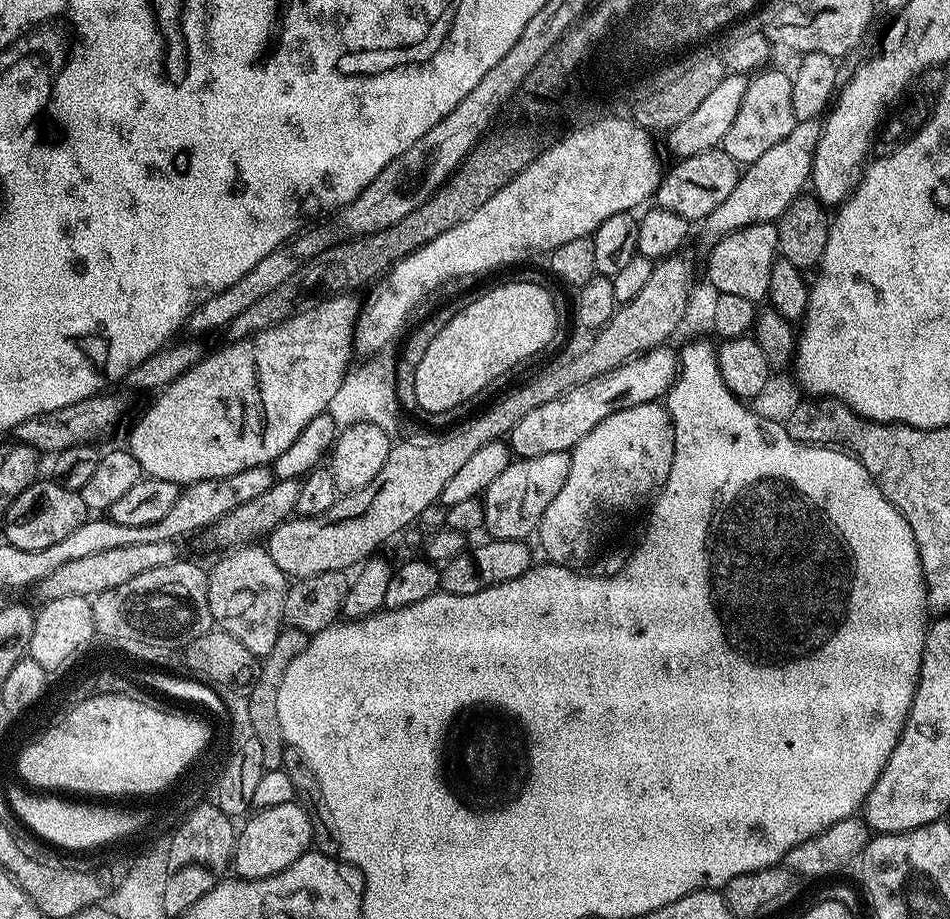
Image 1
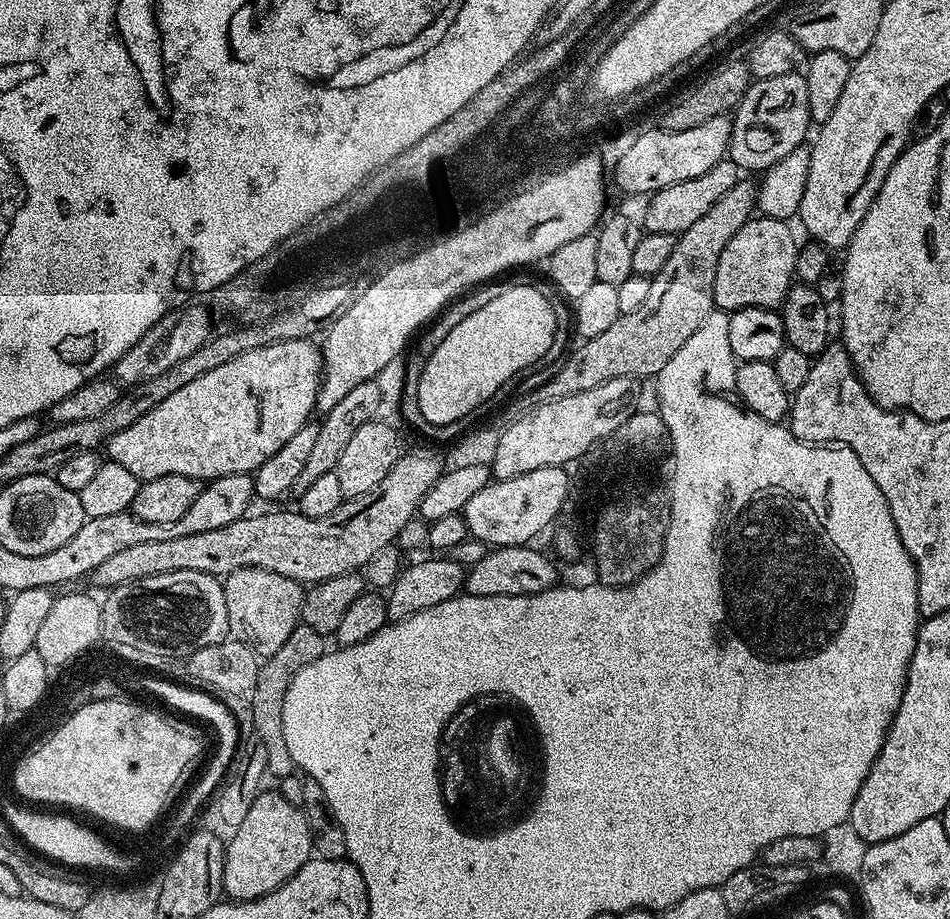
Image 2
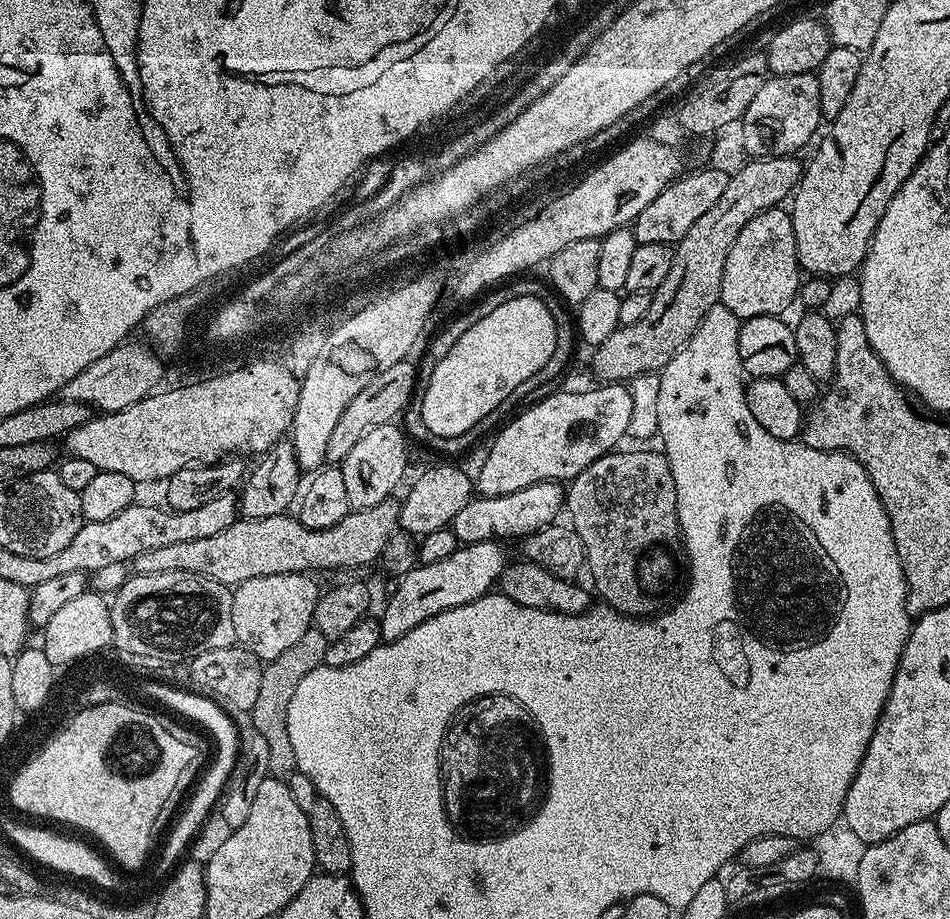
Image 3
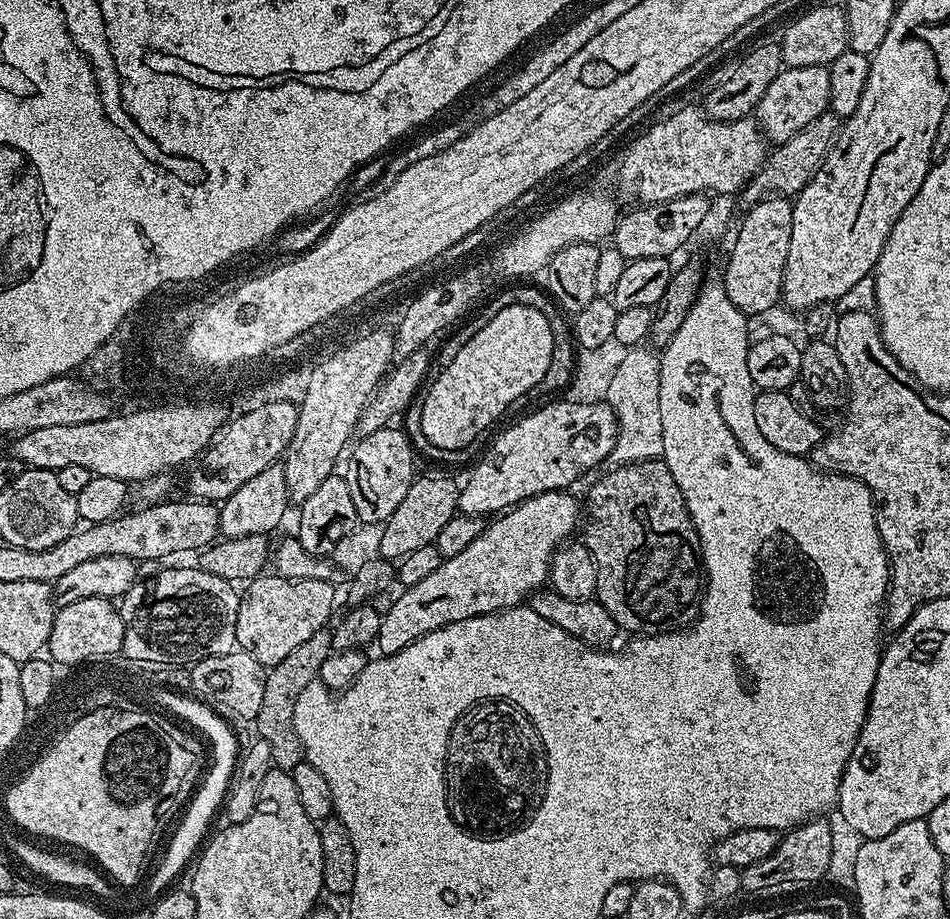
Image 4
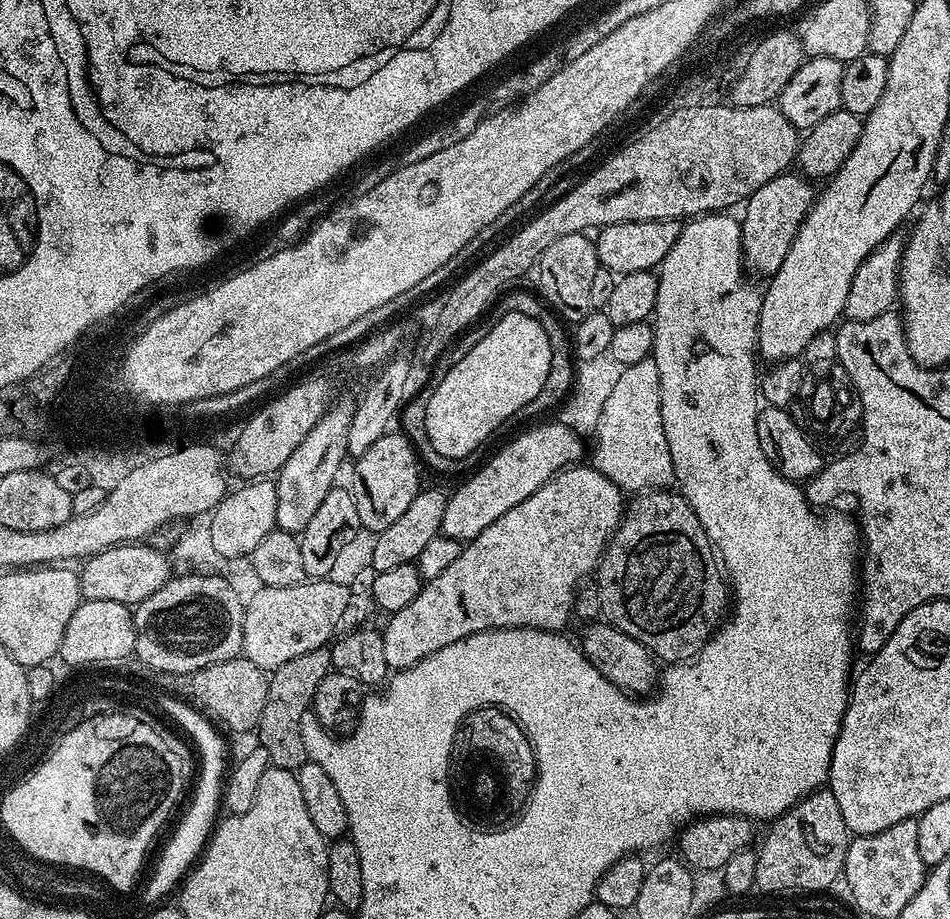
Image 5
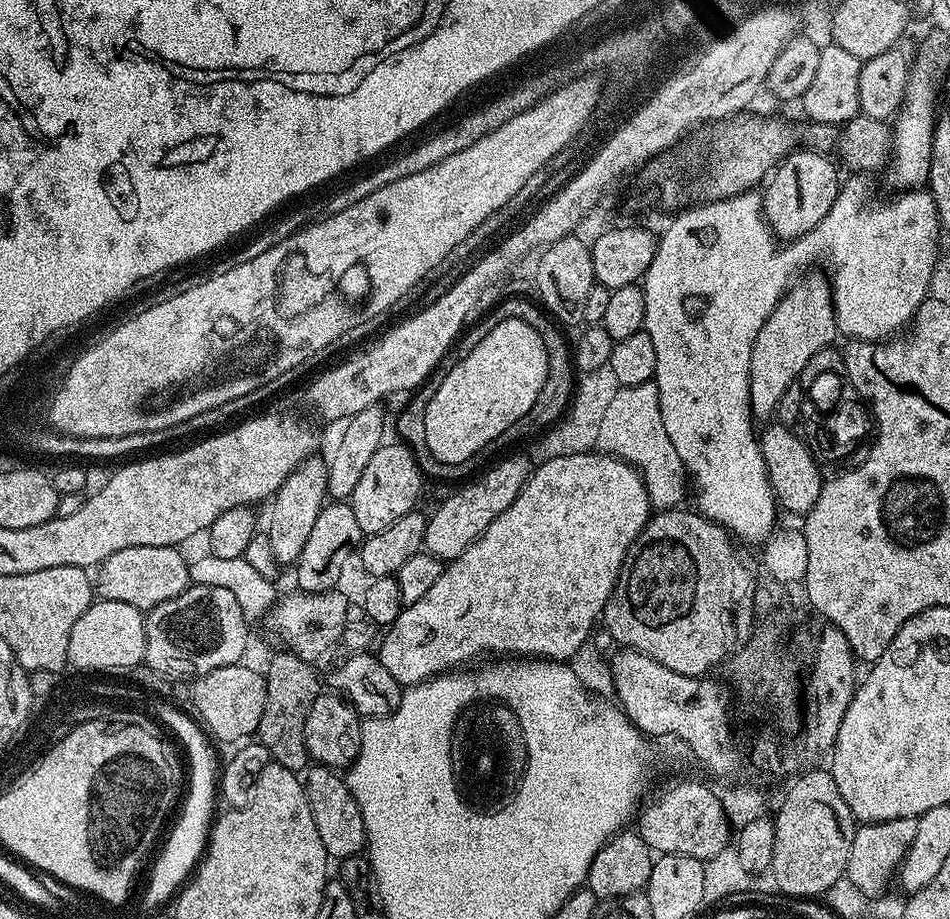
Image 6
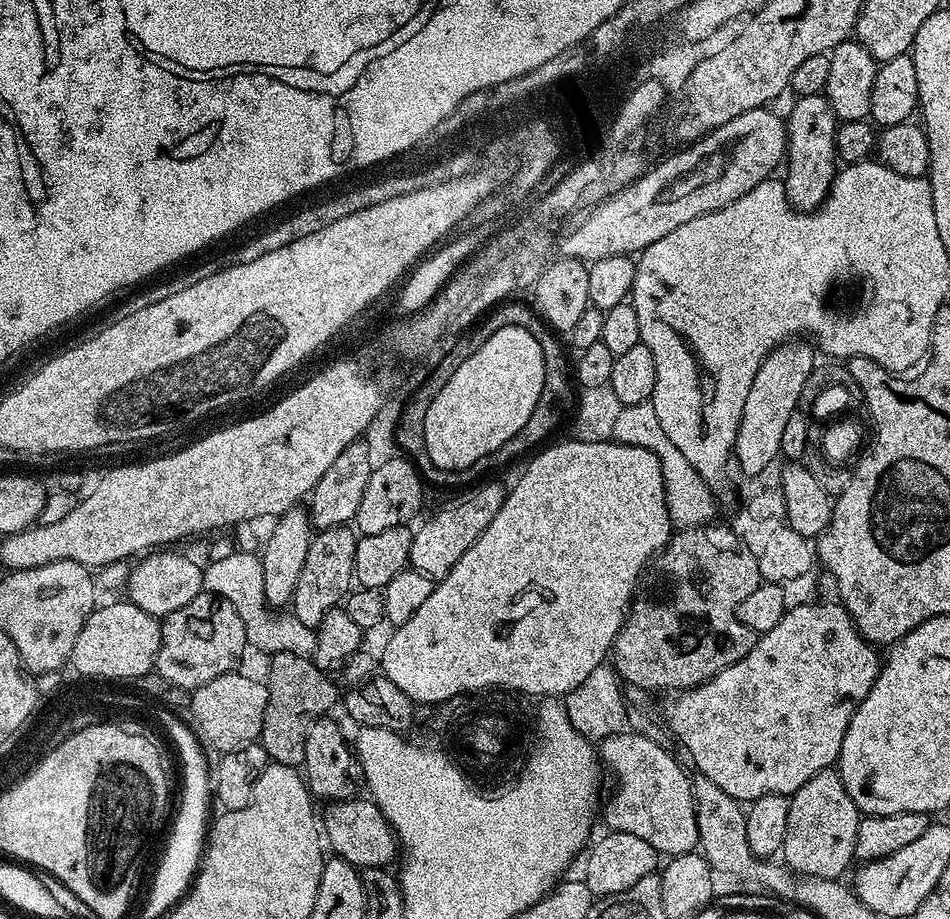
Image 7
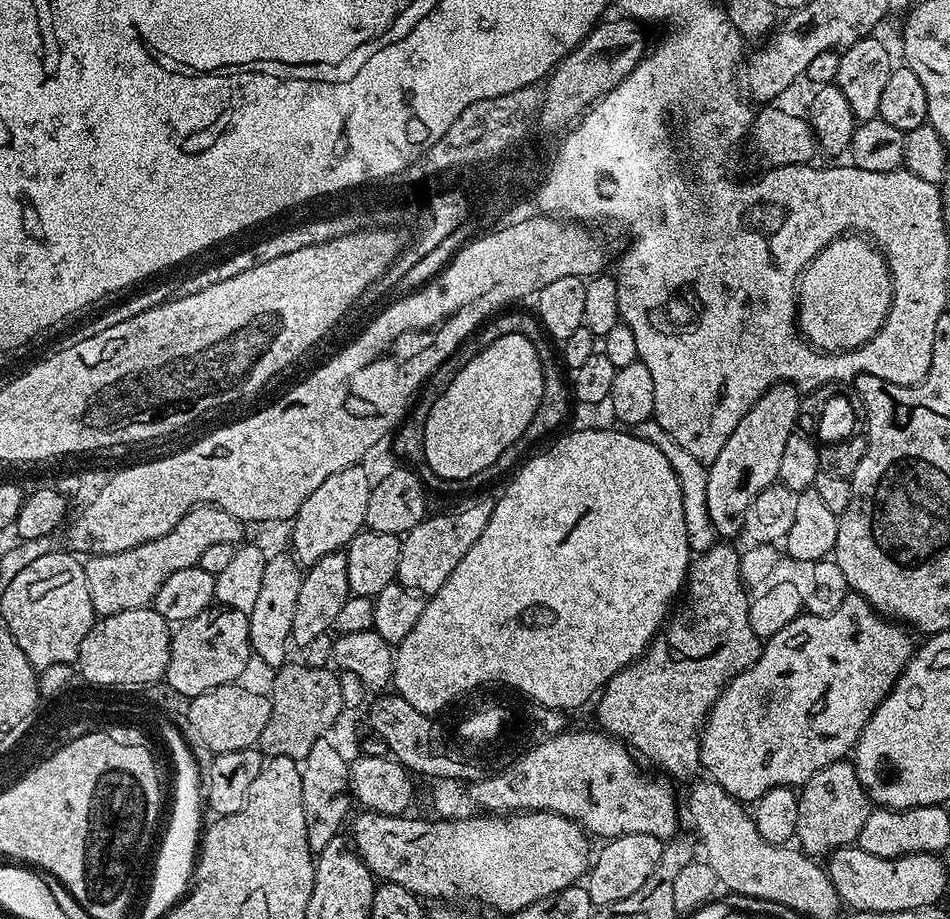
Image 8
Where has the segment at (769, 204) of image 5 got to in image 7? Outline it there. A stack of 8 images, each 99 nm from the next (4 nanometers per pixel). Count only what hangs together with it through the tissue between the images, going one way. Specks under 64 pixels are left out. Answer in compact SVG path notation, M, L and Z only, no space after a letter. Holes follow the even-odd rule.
M815 92L793 99L792 109L786 112L788 126L788 151L786 169L788 176L783 177L784 188L792 207L800 212L812 212L832 191L832 181L838 171L836 154L836 129L838 121L827 96Z

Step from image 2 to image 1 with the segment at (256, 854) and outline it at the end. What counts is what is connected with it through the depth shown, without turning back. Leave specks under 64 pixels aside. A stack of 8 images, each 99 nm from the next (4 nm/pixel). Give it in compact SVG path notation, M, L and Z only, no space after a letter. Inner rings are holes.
M296 802L253 811L244 822L244 828L242 824L236 837L236 850L231 862L234 872L236 868L235 875L242 880L270 878L286 870L286 866L290 866L302 853L309 851L312 844L310 816Z

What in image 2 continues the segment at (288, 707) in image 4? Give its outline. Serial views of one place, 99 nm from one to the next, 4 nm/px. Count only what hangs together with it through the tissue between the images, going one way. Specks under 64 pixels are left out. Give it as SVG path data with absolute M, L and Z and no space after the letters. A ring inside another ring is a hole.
M301 622L292 631L290 638L286 638L286 642L282 642L282 647L261 663L258 686L254 686L254 694L250 701L250 707L252 707L250 719L254 722L254 730L258 730L258 738L262 738L262 746L266 746L266 766L269 777L290 776L293 775L296 768L296 760L290 758L288 736L282 730L282 702L286 702L286 690L290 686L294 674L298 674L298 670L302 670L302 666L306 666L324 655L326 651L324 640L326 640L325 633L314 630Z

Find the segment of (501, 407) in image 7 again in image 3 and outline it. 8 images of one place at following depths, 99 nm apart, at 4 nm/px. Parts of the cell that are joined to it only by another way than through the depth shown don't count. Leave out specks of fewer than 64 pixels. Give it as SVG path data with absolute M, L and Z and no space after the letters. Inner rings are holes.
M533 296L501 300L490 314L486 314L486 318L478 318L478 322L474 322L458 342L454 342L446 358L434 366L428 385L419 393L418 402L422 406L422 422L426 422L426 430L442 438L467 437L468 431L478 427L515 388L522 387L531 376L538 375L547 364L549 367L553 363L558 335L556 324L557 317Z

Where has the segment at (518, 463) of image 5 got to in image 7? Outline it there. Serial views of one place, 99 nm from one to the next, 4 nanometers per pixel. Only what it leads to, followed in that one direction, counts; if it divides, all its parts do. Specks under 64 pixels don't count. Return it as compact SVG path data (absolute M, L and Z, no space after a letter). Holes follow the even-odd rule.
M500 482L494 484L480 484L469 492L453 498L449 504L444 504L424 525L412 533L410 542L409 565L418 569L422 574L439 578L450 574L454 562L474 546L474 542L494 522L494 514L502 510L502 502L506 495L505 488Z

